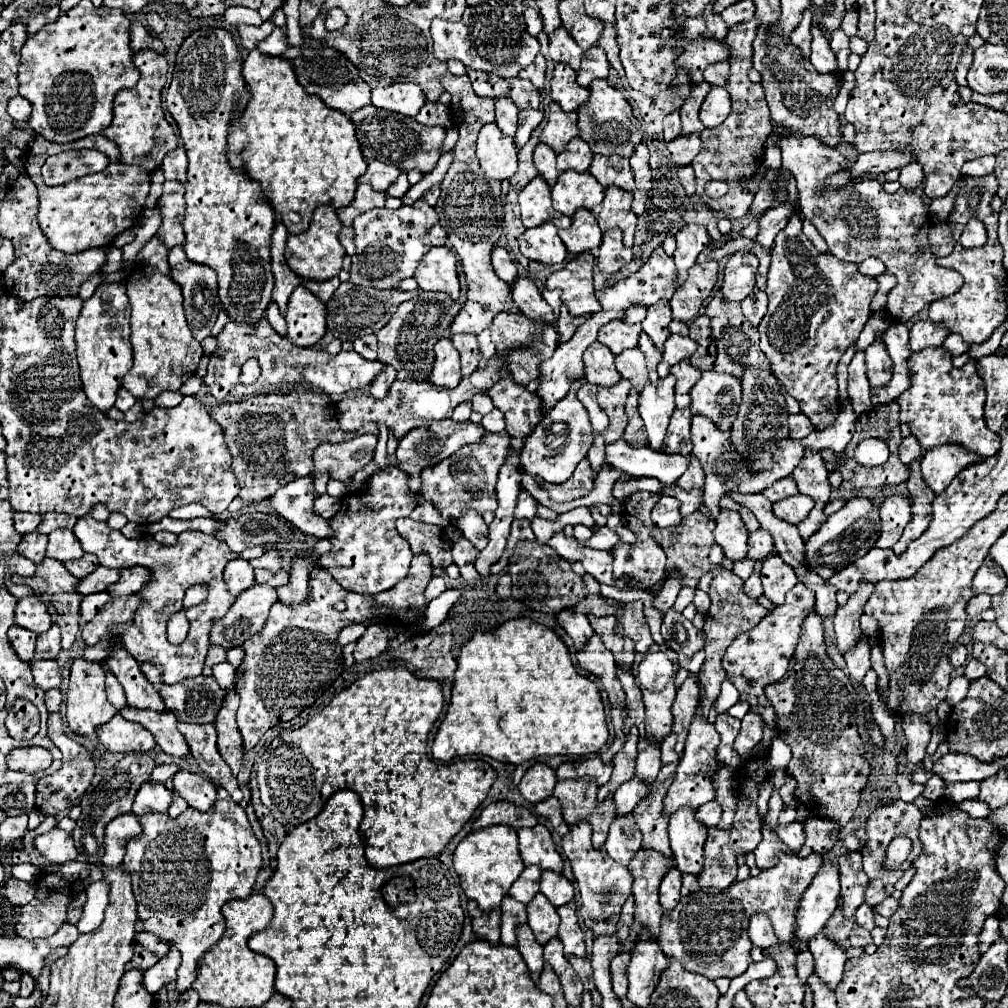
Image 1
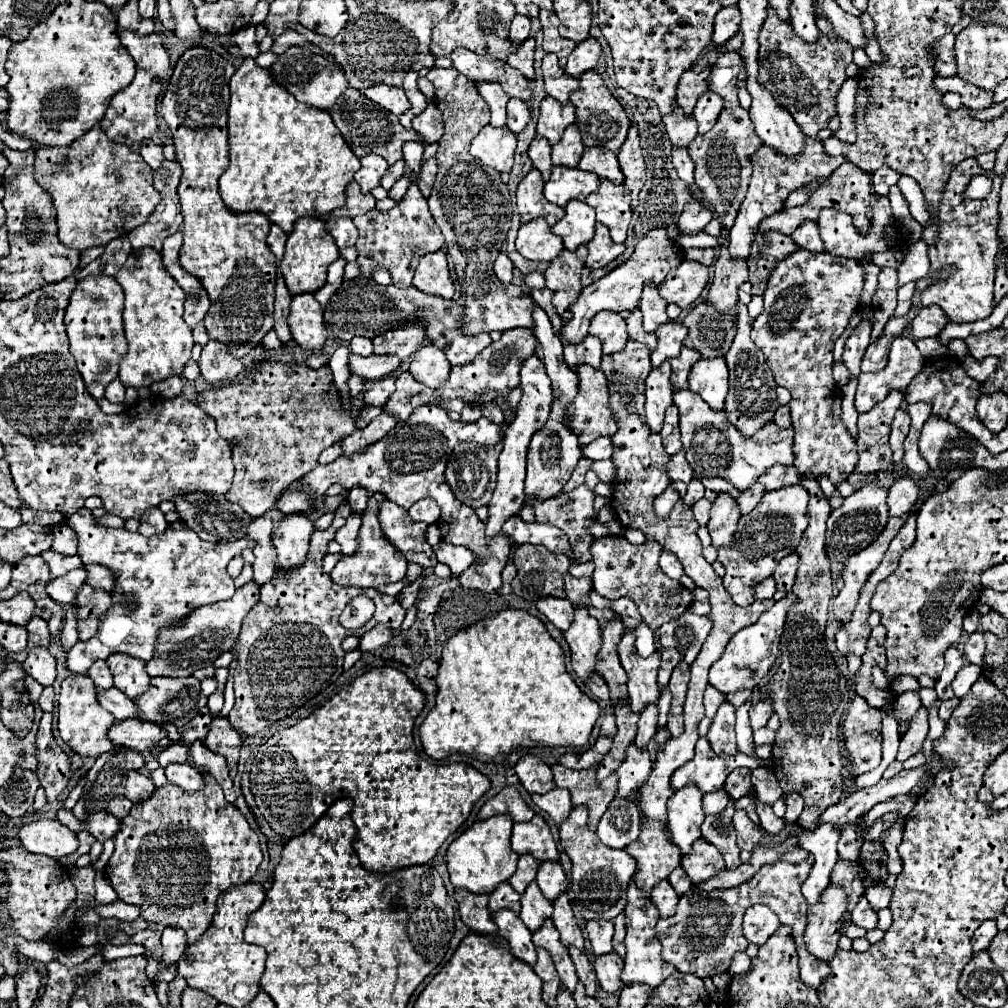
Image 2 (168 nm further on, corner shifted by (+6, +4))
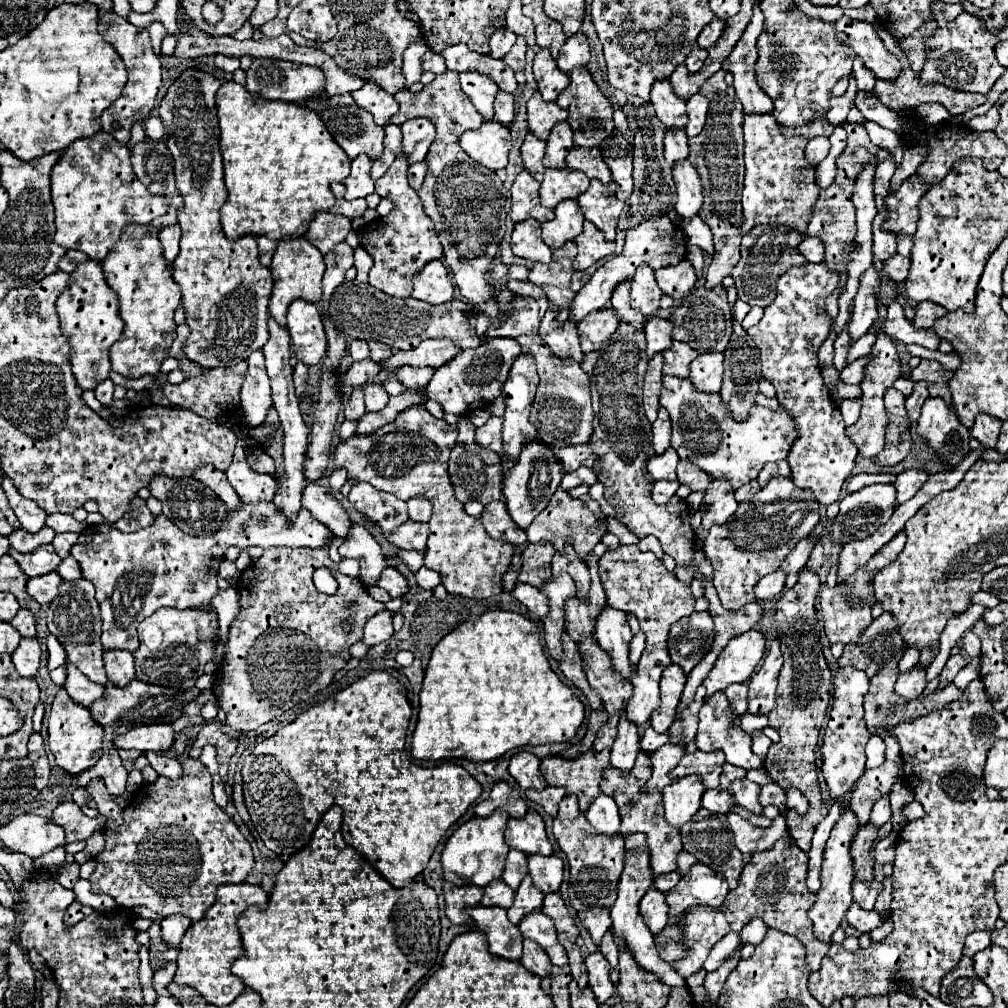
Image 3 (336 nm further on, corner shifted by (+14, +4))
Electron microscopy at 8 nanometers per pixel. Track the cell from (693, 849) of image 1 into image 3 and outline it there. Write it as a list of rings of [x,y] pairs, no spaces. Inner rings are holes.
[[[686,775],[670,783],[662,791],[668,825],[682,829],[682,825],[686,825],[694,817],[694,813],[700,809],[702,793],[704,793],[704,785],[702,785],[702,779],[696,775]]]

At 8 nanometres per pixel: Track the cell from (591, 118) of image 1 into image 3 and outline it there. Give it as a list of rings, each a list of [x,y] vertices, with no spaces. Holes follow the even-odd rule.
[[[578,67],[570,73],[570,85],[562,91],[562,95],[558,95],[556,103],[568,109],[568,123],[574,131],[574,143],[578,147],[598,147],[614,129],[612,103],[600,93],[586,67]]]

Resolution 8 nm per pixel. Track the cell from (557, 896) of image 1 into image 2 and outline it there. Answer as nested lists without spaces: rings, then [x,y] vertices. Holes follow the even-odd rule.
[[[550,859],[542,861],[538,867],[536,883],[540,885],[544,897],[548,897],[550,901],[556,899],[560,893],[564,893],[568,887],[568,881],[566,881],[566,873],[560,861],[550,861]]]

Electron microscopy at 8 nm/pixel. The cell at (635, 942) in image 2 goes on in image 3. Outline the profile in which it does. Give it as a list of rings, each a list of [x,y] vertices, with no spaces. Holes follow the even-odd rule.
[[[632,833],[632,835],[624,837],[624,841],[626,841],[626,865],[624,865],[624,871],[622,871],[620,883],[618,883],[618,899],[616,899],[614,907],[610,909],[610,913],[612,913],[612,933],[626,943],[626,947],[632,953],[634,961],[642,969],[658,975],[658,979],[662,979],[662,983],[666,983],[668,987],[682,987],[682,985],[686,985],[686,981],[666,961],[660,959],[658,947],[654,943],[654,935],[646,927],[646,921],[644,921],[644,917],[638,909],[640,893],[646,893],[652,887],[652,879],[654,879],[654,875],[650,871],[650,865],[648,865],[648,847],[646,847],[644,839],[646,837],[642,833]]]

